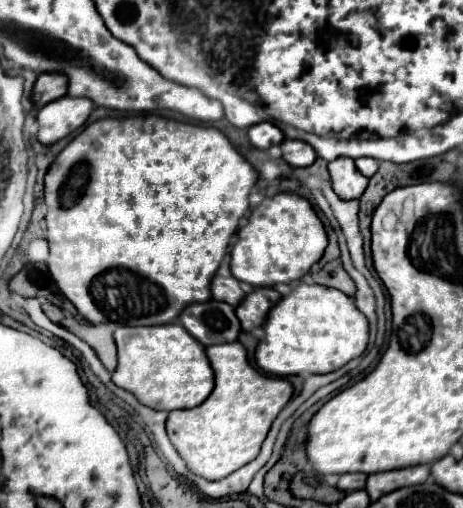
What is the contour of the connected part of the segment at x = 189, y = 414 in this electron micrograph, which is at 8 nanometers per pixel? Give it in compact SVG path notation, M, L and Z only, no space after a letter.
M239 342L209 346L209 348L205 348L205 352L207 352L209 364L211 364L213 374L215 374L213 392L207 396L207 400L203 404L199 404L195 408L171 410L165 426L167 426L167 434L169 434L171 444L175 446L177 454L185 460L187 468L193 474L197 474L205 480L221 480L221 478L229 476L231 472L239 470L241 466L245 466L247 462L251 462L259 454L259 448L261 448L261 444L271 428L271 422L275 420L275 416L281 412L281 408L291 398L293 386L283 378L267 376L267 374L251 368L247 362L247 352Z

